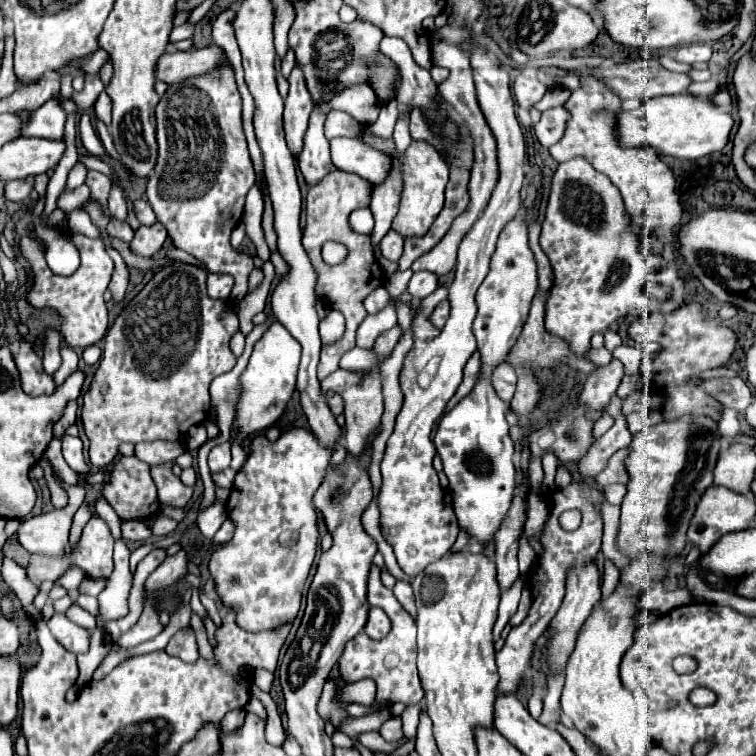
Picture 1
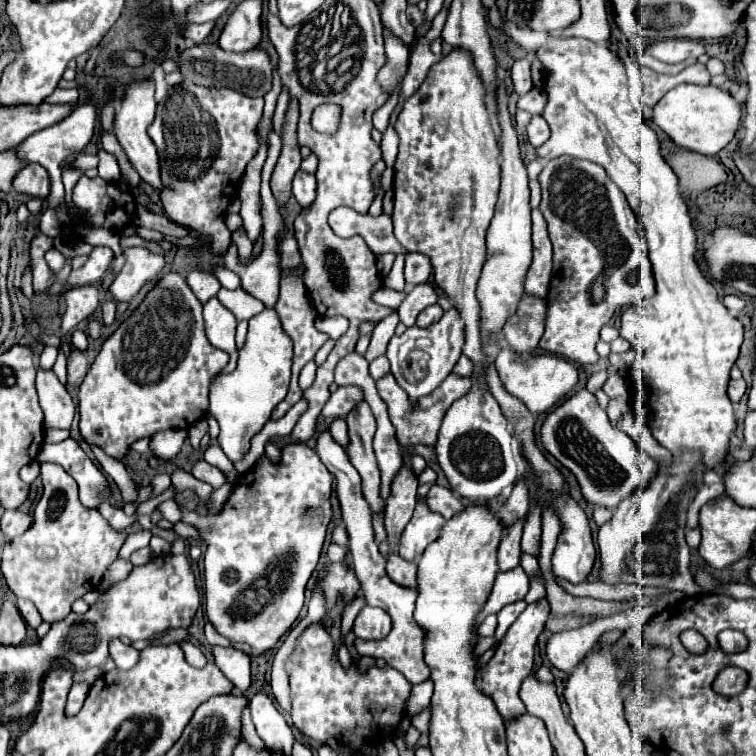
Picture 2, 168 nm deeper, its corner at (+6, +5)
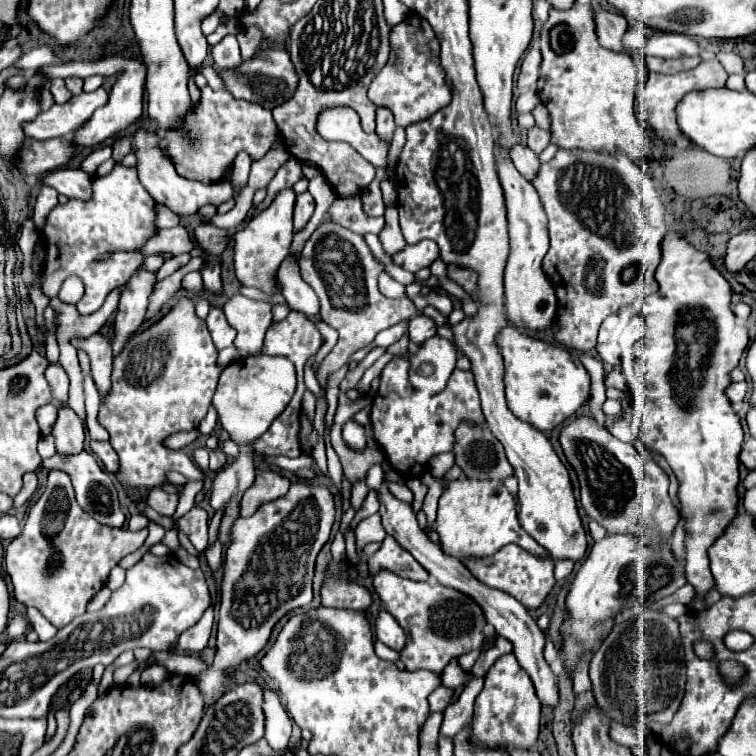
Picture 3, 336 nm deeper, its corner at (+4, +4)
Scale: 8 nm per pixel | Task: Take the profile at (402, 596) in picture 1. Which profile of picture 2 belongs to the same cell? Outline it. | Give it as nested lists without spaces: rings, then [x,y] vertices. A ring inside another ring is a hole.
[[[389,554],[387,558],[387,574],[395,584],[401,584],[405,588],[415,588],[415,574],[417,574],[417,564],[407,562],[397,554]]]

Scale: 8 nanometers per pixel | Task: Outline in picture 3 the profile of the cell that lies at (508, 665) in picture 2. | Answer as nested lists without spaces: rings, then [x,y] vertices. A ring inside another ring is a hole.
[[[503,655],[485,675],[485,687],[475,701],[475,715],[471,723],[471,743],[483,749],[533,749],[539,735],[539,699],[535,697],[535,687],[529,675],[515,661],[515,655]]]

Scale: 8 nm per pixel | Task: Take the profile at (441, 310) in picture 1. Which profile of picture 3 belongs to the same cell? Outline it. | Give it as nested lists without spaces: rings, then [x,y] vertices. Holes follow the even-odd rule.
[[[415,315],[409,321],[409,339],[413,345],[423,345],[423,341],[437,335],[437,325],[427,315]]]

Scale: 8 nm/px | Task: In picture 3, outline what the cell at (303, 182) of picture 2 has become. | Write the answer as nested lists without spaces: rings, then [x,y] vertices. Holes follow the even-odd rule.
[[[309,191],[297,197],[295,211],[293,211],[293,233],[299,233],[307,225],[307,221],[313,215],[313,209],[315,209],[315,201]]]

